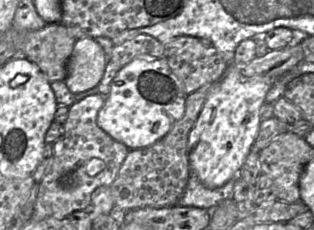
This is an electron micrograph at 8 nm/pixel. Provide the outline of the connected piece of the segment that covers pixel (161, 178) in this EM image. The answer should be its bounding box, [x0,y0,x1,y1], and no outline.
[110,84,211,210]

